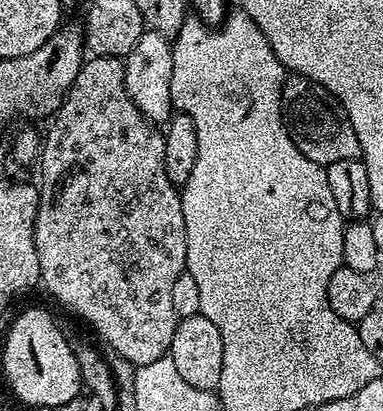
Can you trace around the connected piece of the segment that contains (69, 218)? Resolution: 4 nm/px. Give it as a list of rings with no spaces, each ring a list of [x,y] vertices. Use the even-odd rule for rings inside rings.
[[[90,56],[82,65],[79,75],[75,75],[75,83],[65,93],[63,103],[52,114],[48,122],[49,130],[43,133],[42,147],[39,151],[41,165],[41,181],[39,192],[41,202],[35,219],[35,247],[39,251],[39,267],[41,268],[40,284],[57,301],[62,301],[73,313],[78,313],[103,340],[112,352],[123,355],[134,367],[153,363],[166,356],[171,347],[171,339],[177,330],[178,315],[171,304],[171,290],[175,288],[175,279],[186,272],[187,235],[183,219],[183,203],[178,186],[171,183],[165,170],[165,135],[154,122],[147,120],[135,107],[131,95],[125,86],[125,63],[120,57]]]

